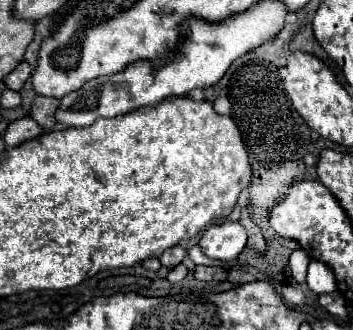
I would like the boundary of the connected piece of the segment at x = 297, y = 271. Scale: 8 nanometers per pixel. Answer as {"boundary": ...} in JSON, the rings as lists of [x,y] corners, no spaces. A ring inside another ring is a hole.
{"boundary":[[[294,250],[290,254],[290,270],[292,270],[292,276],[296,282],[304,282],[306,278],[306,268],[308,268],[308,262],[310,262],[310,256],[304,252],[304,250]]]}

